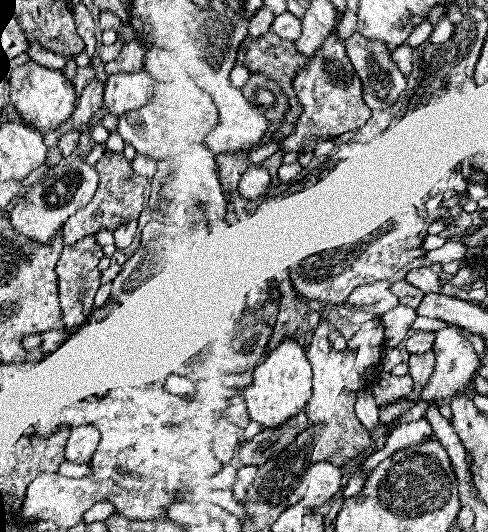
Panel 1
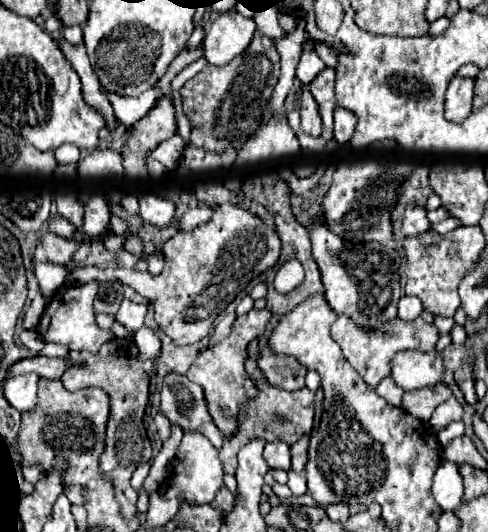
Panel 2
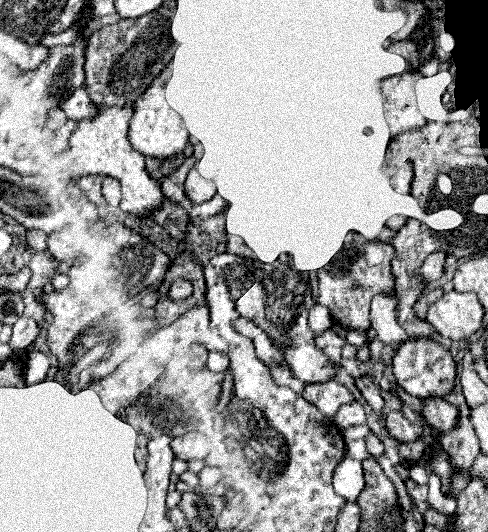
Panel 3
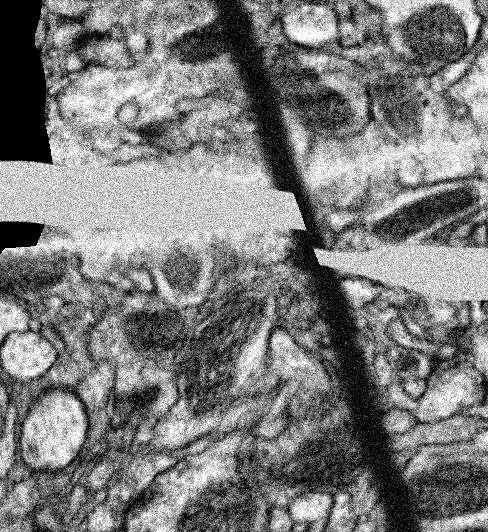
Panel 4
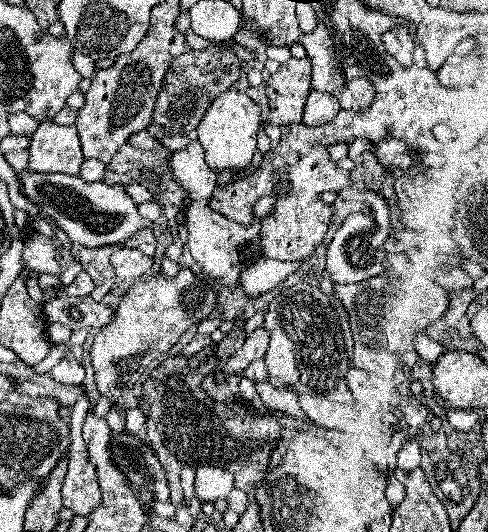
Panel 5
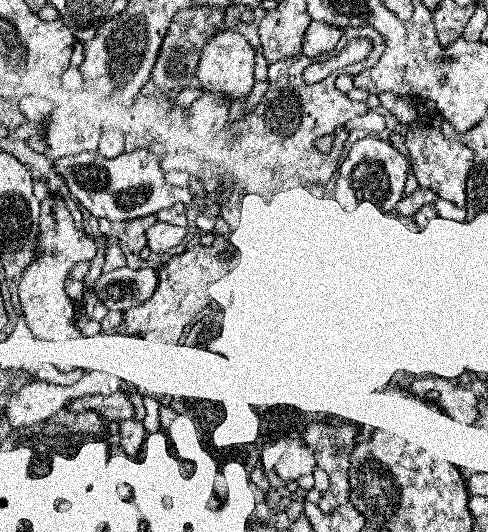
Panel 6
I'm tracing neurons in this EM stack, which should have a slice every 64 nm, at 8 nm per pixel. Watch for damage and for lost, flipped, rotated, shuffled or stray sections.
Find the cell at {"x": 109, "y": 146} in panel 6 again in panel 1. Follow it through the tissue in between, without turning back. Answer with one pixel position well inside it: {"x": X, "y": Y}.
{"x": 418, "y": 342}

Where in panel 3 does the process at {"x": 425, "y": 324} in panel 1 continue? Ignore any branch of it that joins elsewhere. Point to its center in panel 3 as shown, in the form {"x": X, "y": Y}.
{"x": 101, "y": 146}

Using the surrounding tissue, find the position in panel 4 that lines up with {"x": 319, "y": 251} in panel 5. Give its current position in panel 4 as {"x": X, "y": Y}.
{"x": 229, "y": 262}

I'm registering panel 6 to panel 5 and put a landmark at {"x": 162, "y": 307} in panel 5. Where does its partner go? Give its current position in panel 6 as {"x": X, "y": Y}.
{"x": 197, "y": 270}

